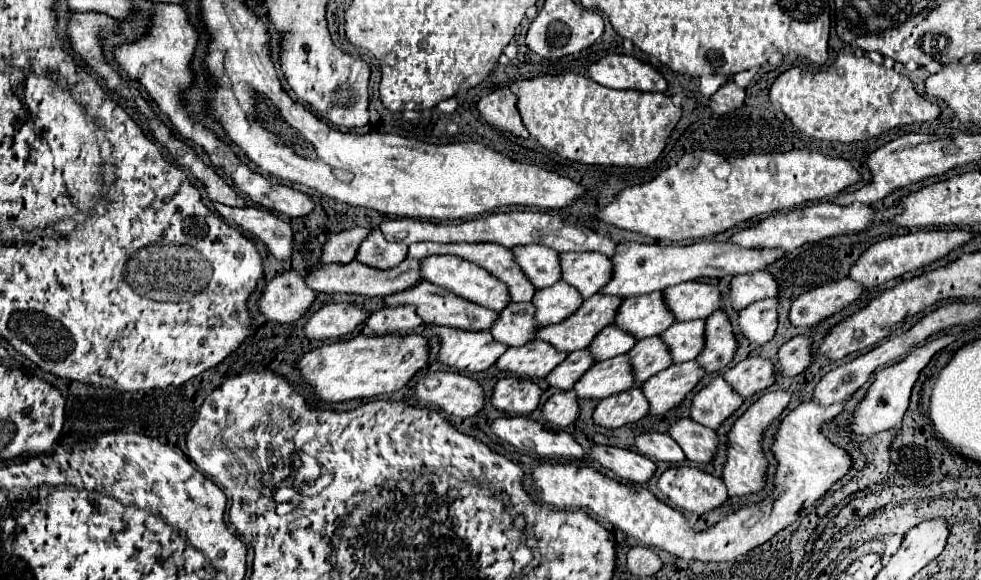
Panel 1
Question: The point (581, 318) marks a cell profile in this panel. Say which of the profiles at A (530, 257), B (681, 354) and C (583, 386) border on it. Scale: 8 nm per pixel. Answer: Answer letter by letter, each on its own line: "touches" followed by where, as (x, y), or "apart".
A: apart
B: apart
C: apart

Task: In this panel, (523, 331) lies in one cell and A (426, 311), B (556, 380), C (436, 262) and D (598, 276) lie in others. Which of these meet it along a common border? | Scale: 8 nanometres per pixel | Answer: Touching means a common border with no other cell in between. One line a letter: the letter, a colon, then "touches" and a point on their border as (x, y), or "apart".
A: touches (493, 321)
B: apart
C: touches (504, 306)
D: apart

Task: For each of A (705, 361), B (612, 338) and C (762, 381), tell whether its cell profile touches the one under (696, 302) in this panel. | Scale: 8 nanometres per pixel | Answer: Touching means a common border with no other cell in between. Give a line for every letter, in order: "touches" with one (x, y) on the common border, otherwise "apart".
A: touches (711, 312)
B: apart
C: apart

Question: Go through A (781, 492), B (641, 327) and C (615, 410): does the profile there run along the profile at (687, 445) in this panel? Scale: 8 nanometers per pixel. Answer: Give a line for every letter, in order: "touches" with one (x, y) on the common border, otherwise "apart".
A: apart
B: apart
C: apart

